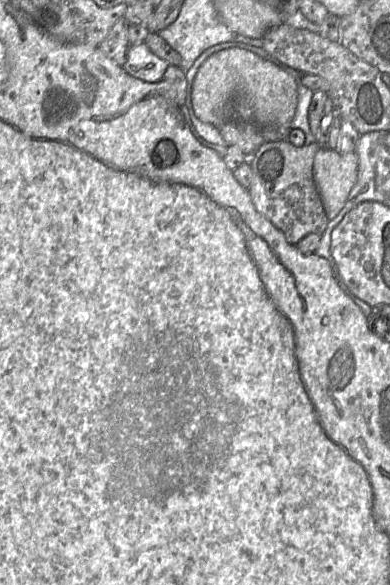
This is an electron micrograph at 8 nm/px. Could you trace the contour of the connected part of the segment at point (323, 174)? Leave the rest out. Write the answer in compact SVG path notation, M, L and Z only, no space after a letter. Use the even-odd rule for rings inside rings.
M320 147L314 156L313 177L328 220L344 207L357 180L358 155Z

